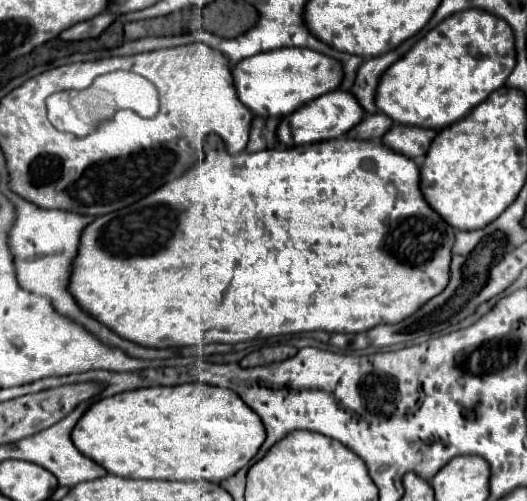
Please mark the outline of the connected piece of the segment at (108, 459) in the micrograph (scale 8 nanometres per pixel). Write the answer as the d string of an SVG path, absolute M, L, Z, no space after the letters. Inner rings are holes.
M186 383L174 387L148 387L104 397L88 407L72 431L76 449L112 475L126 479L176 479L220 483L242 469L264 443L264 425L244 401L224 387Z

